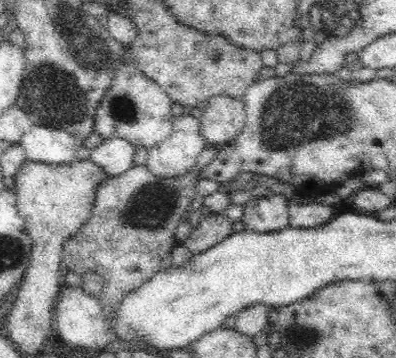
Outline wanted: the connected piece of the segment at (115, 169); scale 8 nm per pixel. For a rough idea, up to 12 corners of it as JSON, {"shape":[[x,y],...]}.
{"shape":[[111,138],[92,149],[90,160],[109,177],[133,167],[136,149]]}

